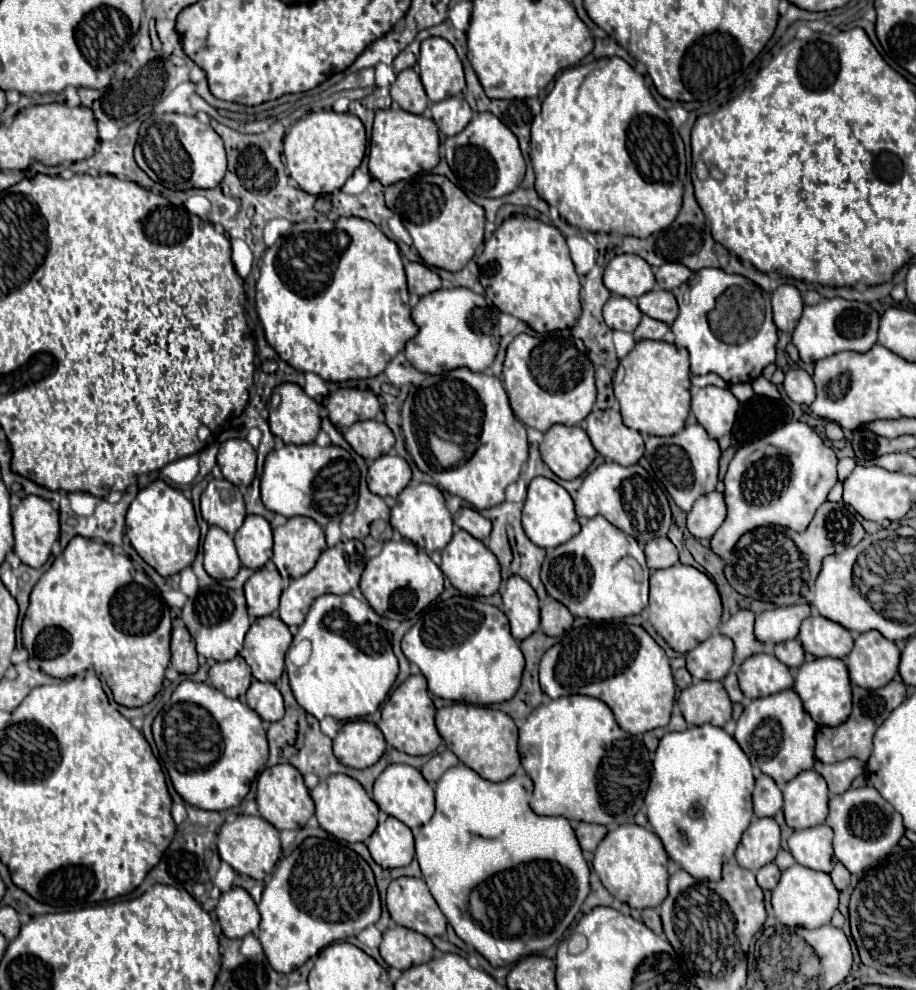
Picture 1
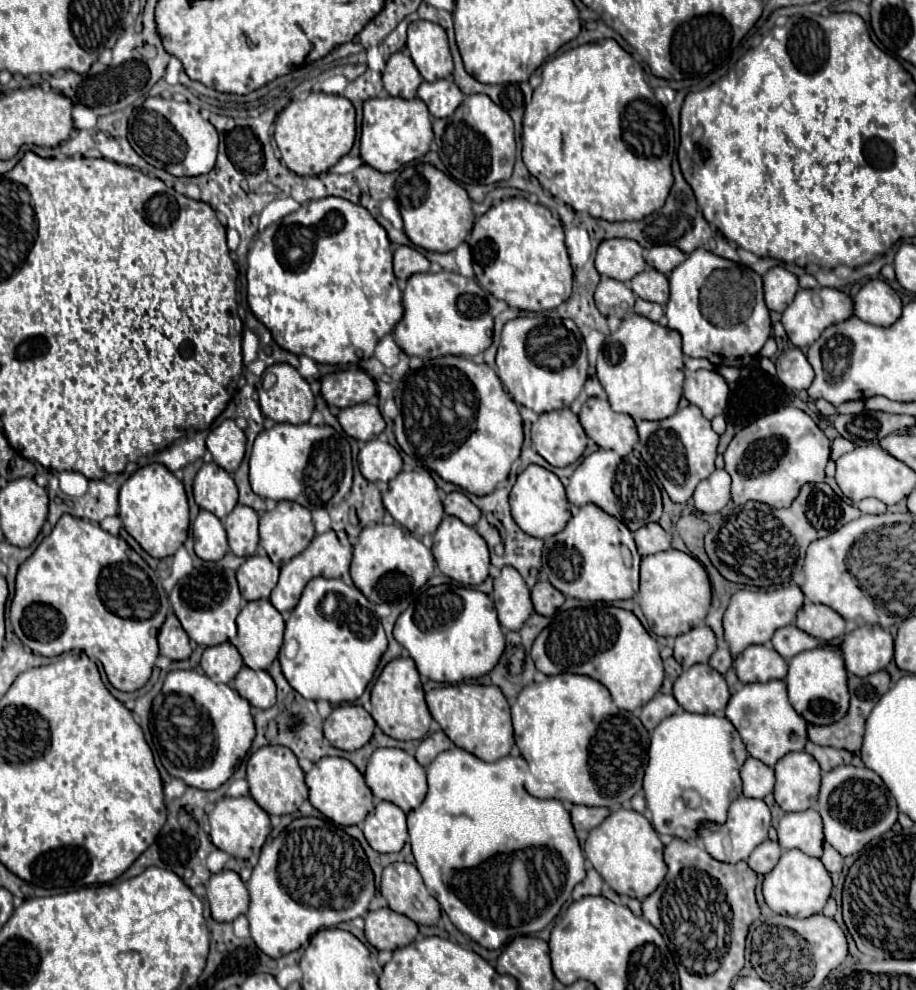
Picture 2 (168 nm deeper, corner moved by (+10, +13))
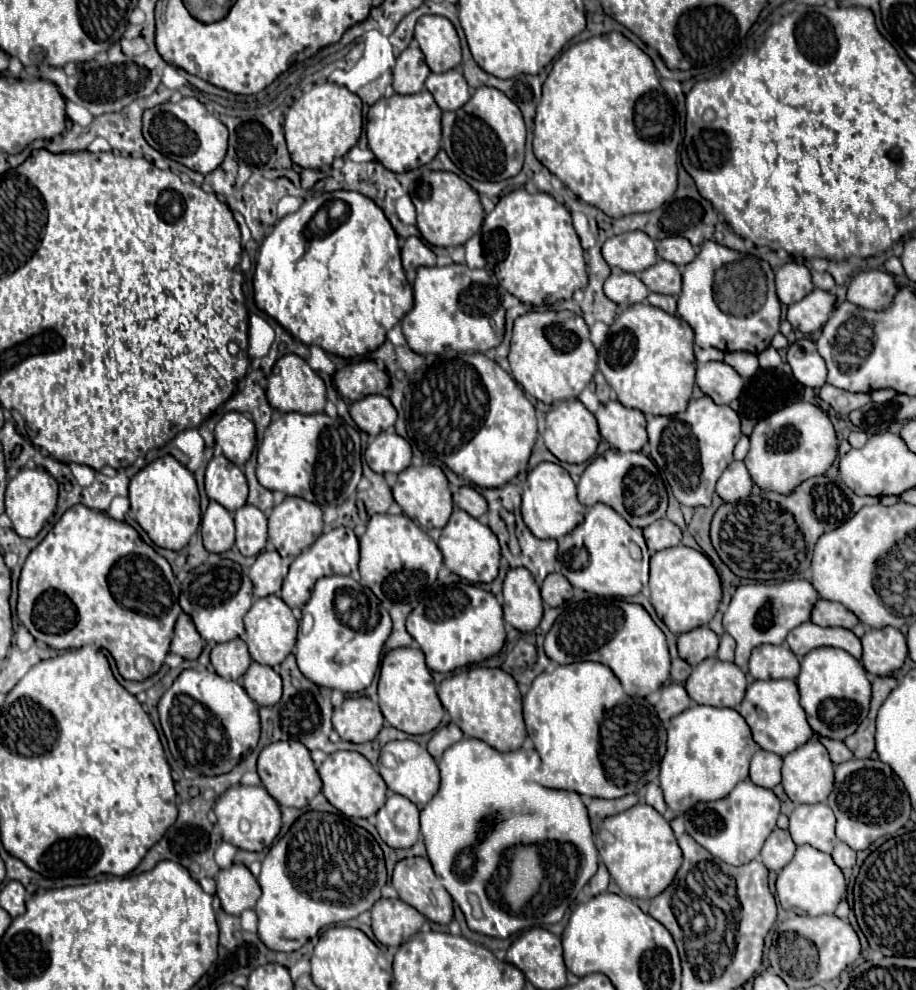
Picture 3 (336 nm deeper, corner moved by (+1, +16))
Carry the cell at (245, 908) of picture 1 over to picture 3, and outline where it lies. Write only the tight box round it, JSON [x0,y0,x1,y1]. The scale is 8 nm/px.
[216,864,260,914]

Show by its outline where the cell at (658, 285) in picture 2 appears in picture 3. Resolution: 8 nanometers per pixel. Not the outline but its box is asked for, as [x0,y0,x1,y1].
[640,260,682,296]

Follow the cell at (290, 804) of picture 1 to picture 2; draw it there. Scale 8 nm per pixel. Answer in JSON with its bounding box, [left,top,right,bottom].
[247,745,309,815]

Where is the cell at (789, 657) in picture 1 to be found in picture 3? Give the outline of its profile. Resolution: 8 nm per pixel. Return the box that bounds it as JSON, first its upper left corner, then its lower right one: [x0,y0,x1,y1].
[786,622,862,658]

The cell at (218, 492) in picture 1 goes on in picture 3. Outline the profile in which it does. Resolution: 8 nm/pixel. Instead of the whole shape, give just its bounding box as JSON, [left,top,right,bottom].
[206,456,248,512]

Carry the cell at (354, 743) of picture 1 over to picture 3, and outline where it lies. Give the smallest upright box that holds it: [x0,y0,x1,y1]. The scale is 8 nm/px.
[332,696,384,742]

